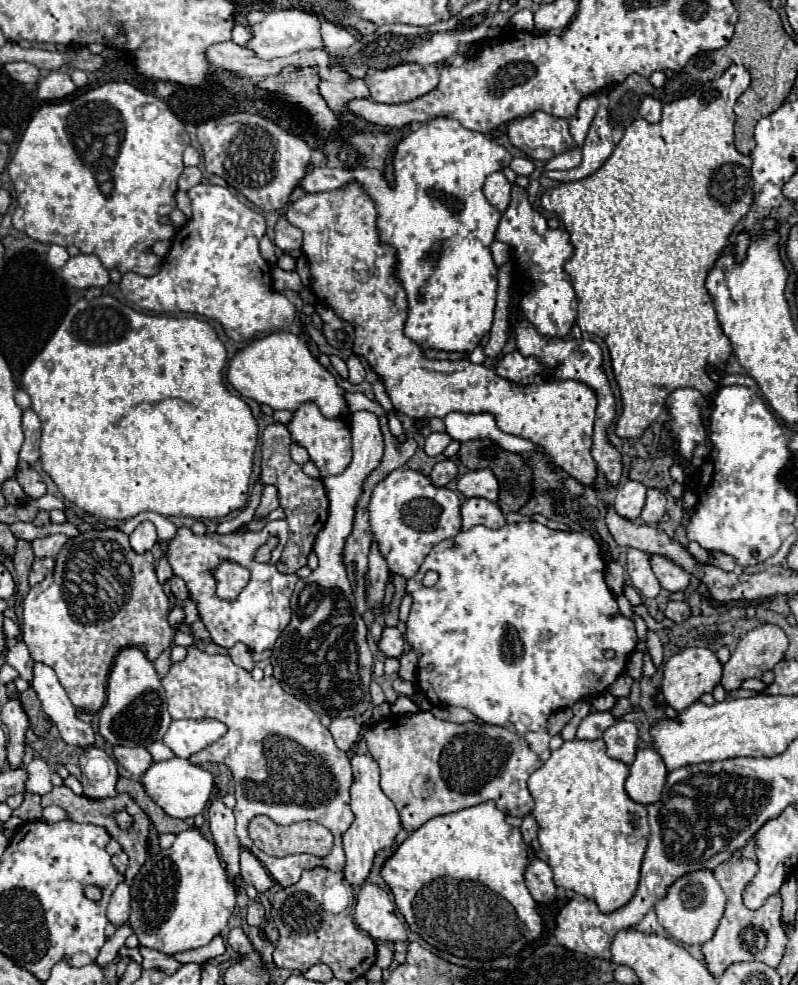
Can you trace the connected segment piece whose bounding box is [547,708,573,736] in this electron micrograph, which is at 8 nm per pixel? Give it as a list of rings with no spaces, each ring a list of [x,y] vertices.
[[[565,708],[565,710],[559,710],[557,714],[553,714],[551,718],[549,718],[549,734],[551,736],[555,736],[555,734],[559,734],[561,730],[563,730],[563,726],[569,722],[573,718],[573,712],[571,712],[571,708]]]

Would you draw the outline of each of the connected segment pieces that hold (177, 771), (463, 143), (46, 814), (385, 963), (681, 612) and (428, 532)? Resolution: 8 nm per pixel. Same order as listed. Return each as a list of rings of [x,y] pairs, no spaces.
[[[171,758],[163,762],[155,762],[147,772],[145,778],[141,778],[147,794],[153,798],[157,806],[161,806],[169,816],[173,818],[193,818],[201,814],[209,802],[211,790],[213,790],[213,774],[203,770],[201,766],[191,764],[185,758]]]
[[[433,118],[421,124],[415,132],[405,136],[393,156],[395,186],[385,186],[385,178],[379,170],[371,168],[313,168],[301,186],[305,192],[331,192],[357,182],[377,206],[377,232],[381,244],[395,248],[397,264],[395,274],[407,292],[407,322],[405,336],[417,342],[421,348],[435,348],[445,352],[465,352],[467,356],[477,348],[481,338],[491,330],[495,292],[497,292],[497,266],[491,258],[491,242],[501,220],[501,212],[493,208],[485,194],[483,182],[489,174],[501,172],[509,166],[513,156],[497,142],[489,140],[481,132],[463,128],[451,118]]]
[[[59,806],[43,808],[43,820],[45,822],[61,822],[61,820],[65,820],[65,810],[61,810]]]
[[[379,942],[377,944],[377,962],[375,964],[381,966],[381,968],[389,968],[391,962],[393,962],[393,950],[385,942]]]
[[[669,600],[669,602],[667,602],[667,608],[665,608],[663,614],[665,614],[667,618],[671,618],[673,622],[683,622],[683,620],[687,620],[687,618],[691,616],[691,610],[689,610],[689,606],[687,606],[685,602]]]
[[[395,470],[373,488],[369,500],[369,522],[391,576],[399,574],[409,580],[417,574],[435,544],[461,532],[461,502],[453,490],[435,488],[431,480],[417,470]]]

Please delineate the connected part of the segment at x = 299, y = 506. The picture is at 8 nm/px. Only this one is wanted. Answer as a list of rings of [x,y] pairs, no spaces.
[[[271,424],[263,430],[263,462],[261,462],[261,484],[273,484],[279,490],[279,504],[285,510],[285,520],[289,522],[289,542],[275,564],[281,574],[295,574],[307,564],[307,556],[313,550],[315,536],[325,526],[329,516],[329,500],[321,478],[309,478],[299,464],[289,456],[291,436],[285,424]]]

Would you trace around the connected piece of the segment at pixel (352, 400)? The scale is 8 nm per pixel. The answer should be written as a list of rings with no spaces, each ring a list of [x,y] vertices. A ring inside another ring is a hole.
[[[346,393],[345,400],[347,400],[347,406],[352,413],[366,410],[377,414],[377,416],[385,415],[382,406],[377,401],[371,400],[365,396],[363,393]]]

